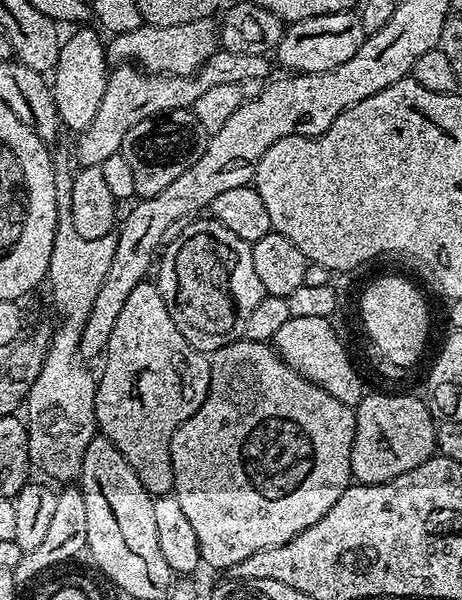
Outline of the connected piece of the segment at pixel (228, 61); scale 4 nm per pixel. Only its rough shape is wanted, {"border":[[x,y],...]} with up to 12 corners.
{"border":[[216,51],[190,76],[127,62],[108,73],[75,159],[98,168],[130,126],[192,104],[213,86],[267,81],[268,56]]}

